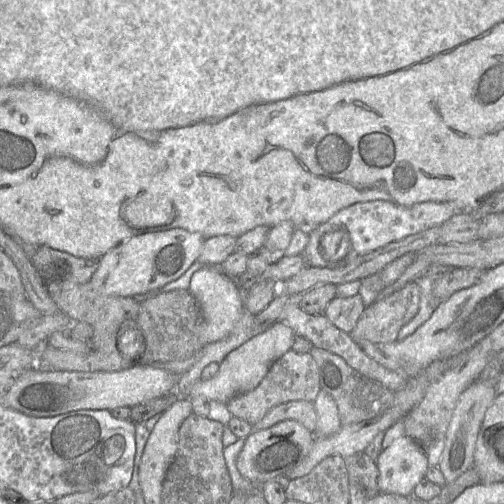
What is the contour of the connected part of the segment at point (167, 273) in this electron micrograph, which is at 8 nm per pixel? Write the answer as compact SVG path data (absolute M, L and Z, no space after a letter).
M182 228L140 234L115 246L99 259L99 266L90 279L99 293L131 296L162 288L177 280L197 260L205 238L198 232Z

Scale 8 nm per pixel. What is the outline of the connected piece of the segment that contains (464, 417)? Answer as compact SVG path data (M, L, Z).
M474 381L459 396L445 436L445 446L437 468L443 473L446 483L451 483L461 474L473 468L477 436L485 413L496 398L496 388L489 382Z

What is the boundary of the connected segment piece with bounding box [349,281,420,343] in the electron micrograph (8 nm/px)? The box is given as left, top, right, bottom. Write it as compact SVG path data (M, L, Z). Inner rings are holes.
M416 281L410 282L395 292L386 292L374 303L365 307L355 328L349 333L358 343L368 340L373 343L390 343L397 340L400 329L418 312L420 304L420 287Z

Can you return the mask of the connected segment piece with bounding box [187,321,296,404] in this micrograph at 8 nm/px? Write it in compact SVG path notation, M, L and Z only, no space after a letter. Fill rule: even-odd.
M275 322L261 333L232 350L220 363L217 374L209 380L198 380L190 388L187 398L205 397L227 403L233 397L255 389L274 361L283 356L294 341L295 332L282 322Z

